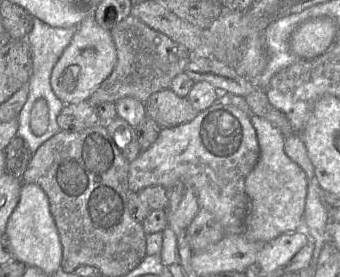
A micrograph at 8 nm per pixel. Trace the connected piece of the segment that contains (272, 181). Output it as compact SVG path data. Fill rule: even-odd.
M252 115L250 121L256 131L260 155L254 169L245 179L249 212L243 235L249 240L267 243L286 232L302 230L309 180L285 153L283 133L257 115Z

